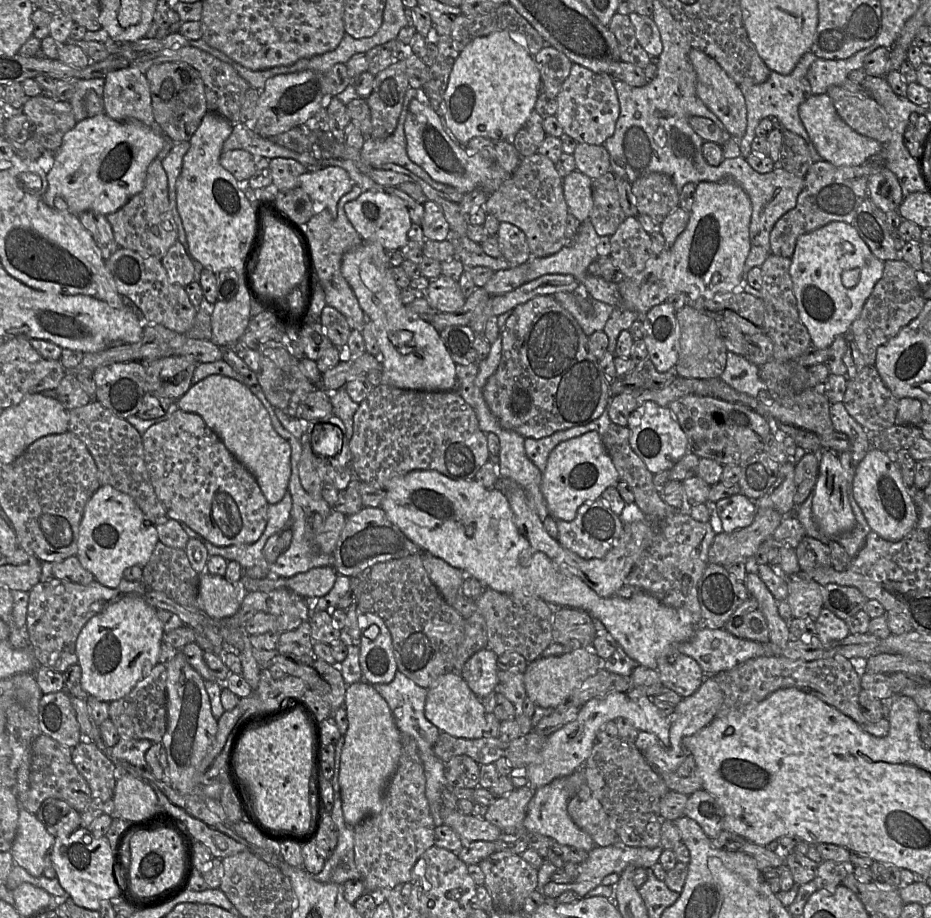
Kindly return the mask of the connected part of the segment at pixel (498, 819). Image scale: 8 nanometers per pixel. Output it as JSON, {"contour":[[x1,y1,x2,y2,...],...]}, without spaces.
{"contour":[[529,784,515,788,508,795,497,798,489,805,485,814,485,820,498,827,506,834,527,834,523,828,523,821,526,817,527,806,534,795]]}

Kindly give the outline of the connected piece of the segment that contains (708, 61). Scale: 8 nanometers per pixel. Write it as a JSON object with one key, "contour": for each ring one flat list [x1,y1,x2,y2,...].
{"contour":[[692,48,689,52,690,62,696,72,696,92,706,107,721,121,732,136,740,140,747,127,747,109,745,99,736,82,710,56,699,49]]}

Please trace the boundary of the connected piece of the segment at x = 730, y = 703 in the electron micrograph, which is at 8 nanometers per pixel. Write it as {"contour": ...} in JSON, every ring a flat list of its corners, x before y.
{"contour":[[773,655,752,658,729,671,722,671,714,675,724,695,720,713,728,713,758,703,779,689,794,687,835,707,849,716,868,734,879,738,885,737,890,728,888,719,883,717,877,721,871,721,860,710,859,694,862,689,860,680,862,672,855,663,859,660,847,659,843,656,811,661,793,660,784,656]]}

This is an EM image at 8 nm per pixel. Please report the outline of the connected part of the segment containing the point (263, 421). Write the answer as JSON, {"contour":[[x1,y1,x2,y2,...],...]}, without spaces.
{"contour":[[212,374,192,385,176,404,182,411,201,416,236,460,253,475,268,504,282,500,291,474,291,448,274,430,267,410,246,385]]}

